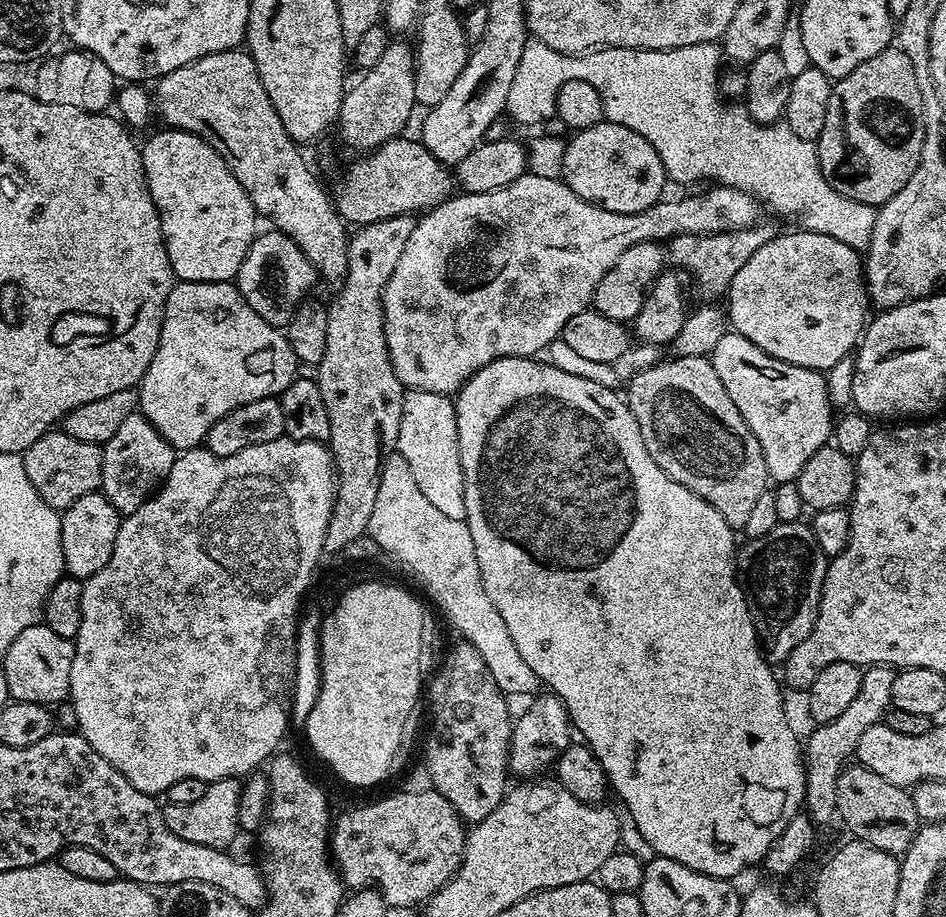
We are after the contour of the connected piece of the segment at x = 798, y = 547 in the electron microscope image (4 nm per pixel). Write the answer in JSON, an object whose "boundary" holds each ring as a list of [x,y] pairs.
{"boundary":[[[778,523],[770,534],[762,534],[762,538],[754,538],[741,543],[738,548],[738,575],[740,587],[744,590],[744,597],[756,627],[756,638],[765,660],[773,666],[783,665],[785,658],[814,630],[814,622],[818,618],[818,606],[822,598],[822,586],[828,569],[828,557],[818,546],[818,538],[814,538],[811,527],[807,523],[795,524]]]}

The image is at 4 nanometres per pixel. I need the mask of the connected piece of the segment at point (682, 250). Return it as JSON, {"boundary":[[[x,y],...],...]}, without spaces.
{"boundary":[[[757,222],[751,228],[739,228],[733,232],[711,232],[709,236],[685,236],[679,235],[671,241],[670,256],[677,260],[683,271],[696,279],[704,298],[723,297],[728,291],[730,282],[746,262],[750,262],[750,254],[761,248],[766,242],[770,242],[778,234],[778,228],[772,224]]]}

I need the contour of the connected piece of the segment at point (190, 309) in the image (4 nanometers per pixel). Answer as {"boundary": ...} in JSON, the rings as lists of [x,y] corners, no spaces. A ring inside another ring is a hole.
{"boundary":[[[181,280],[173,283],[170,294],[166,298],[164,321],[158,338],[158,350],[138,385],[140,393],[138,411],[140,415],[145,416],[150,421],[154,426],[154,430],[158,430],[158,434],[162,434],[162,438],[166,438],[166,442],[170,442],[172,448],[177,450],[199,448],[207,441],[210,426],[214,426],[214,422],[226,418],[226,414],[230,414],[230,410],[238,410],[238,406],[246,406],[246,402],[258,402],[262,398],[270,398],[271,396],[279,397],[280,393],[287,390],[293,380],[297,379],[298,372],[296,372],[296,368],[298,369],[298,361],[296,355],[292,353],[292,347],[288,344],[287,335],[277,325],[266,322],[266,318],[262,318],[254,311],[250,306],[250,302],[246,302],[246,298],[242,298],[242,294],[235,283],[207,284],[206,282]]]}

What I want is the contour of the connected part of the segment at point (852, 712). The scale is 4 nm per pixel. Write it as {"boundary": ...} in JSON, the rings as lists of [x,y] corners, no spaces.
{"boundary":[[[868,666],[862,671],[862,686],[858,686],[858,694],[854,702],[834,718],[834,722],[816,724],[813,732],[803,745],[804,754],[804,808],[807,815],[817,825],[823,826],[837,819],[836,799],[838,798],[838,778],[844,767],[855,757],[858,738],[870,730],[870,726],[881,723],[884,715],[892,707],[892,691],[896,672],[887,666]]]}

